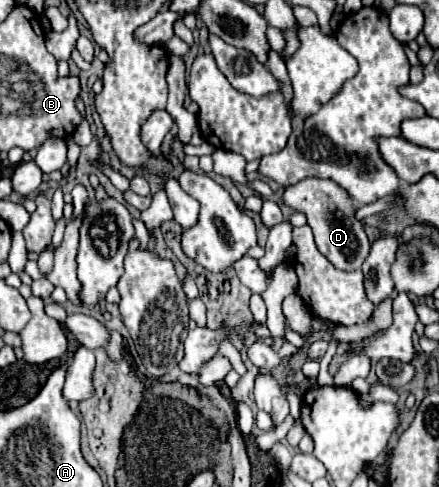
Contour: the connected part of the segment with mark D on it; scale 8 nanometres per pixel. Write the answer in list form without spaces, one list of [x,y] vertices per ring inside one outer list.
[[[310,178],[310,180],[302,180],[294,186],[288,186],[284,192],[284,204],[306,214],[308,226],[314,232],[318,250],[338,270],[354,272],[362,266],[362,262],[366,260],[366,256],[370,252],[370,242],[368,242],[368,236],[366,236],[362,224],[354,218],[356,206],[352,204],[352,198],[346,194],[346,190],[342,190],[332,180]]]

